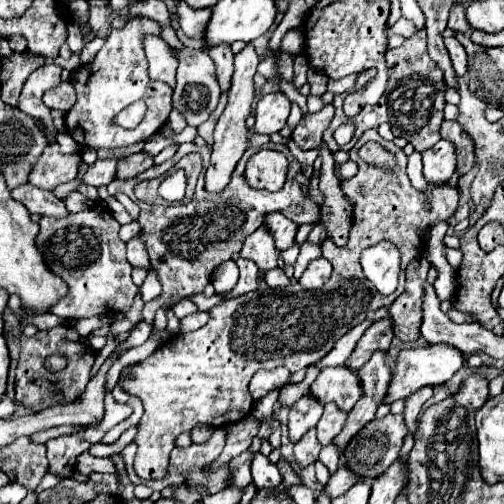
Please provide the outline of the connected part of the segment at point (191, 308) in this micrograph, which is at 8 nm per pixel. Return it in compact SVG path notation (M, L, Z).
M180 300L180 304L176 304L174 306L174 314L178 316L178 318L184 318L184 316L188 316L188 314L194 314L194 312L198 312L198 308L196 308L196 304L192 304L190 300Z

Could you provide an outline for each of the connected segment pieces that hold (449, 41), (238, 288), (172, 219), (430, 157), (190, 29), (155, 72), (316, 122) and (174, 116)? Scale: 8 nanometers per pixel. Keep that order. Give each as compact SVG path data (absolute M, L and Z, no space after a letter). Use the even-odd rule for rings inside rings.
M454 36L452 38L446 38L444 44L446 44L448 52L450 52L450 58L452 58L452 66L456 70L456 76L464 76L466 70L468 70L466 68L466 50L464 50L464 46Z
M238 258L236 260L238 268L240 268L240 278L238 278L238 284L224 294L224 298L238 298L242 294L248 294L256 288L256 264L250 262L250 260L244 260L244 258Z
M184 143L178 148L178 152L174 157L166 162L152 166L145 172L139 174L130 180L112 180L108 184L108 194L114 196L116 192L124 192L140 206L140 216L138 222L144 230L144 242L146 248L150 252L150 262L152 268L156 270L156 276L162 284L162 296L144 304L144 320L148 324L154 322L154 312L158 308L162 308L166 302L170 300L180 300L184 296L192 296L204 290L204 286L210 282L210 274L214 272L216 266L220 266L222 262L230 260L232 254L242 250L244 240L256 232L262 226L262 216L266 216L266 212L282 212L284 216L288 216L290 220L294 220L298 226L300 224L316 224L320 222L320 208L314 200L310 200L308 196L302 194L298 182L294 180L302 168L300 162L290 154L290 150L286 146L280 144L268 144L268 148L283 152L289 162L289 170L287 179L282 190L278 192L262 192L262 190L254 190L246 184L244 180L244 166L246 160L258 152L260 148L252 146L244 152L242 160L238 162L238 168L234 170L234 176L230 180L230 184L226 186L226 192L212 194L205 190L205 170L209 165L210 159L203 159L204 170L202 171L195 188L194 200L188 204L178 204L178 206L152 206L146 202L140 202L134 194L134 187L140 181L159 178L168 174L174 165L185 155L198 152L203 153L203 147L198 147L194 143Z
M440 140L422 152L424 178L428 184L446 184L456 170L456 152L448 140Z
M182 2L176 6L176 12L180 16L180 28L186 36L202 42L202 28L206 28L206 20L210 18L210 10L198 12L194 8L186 8Z
M146 36L144 38L144 50L150 62L150 78L162 80L168 86L176 88L176 68L178 60L172 56L168 44L158 36Z
M328 104L324 106L320 112L316 114L308 114L300 120L300 124L294 128L294 142L302 148L302 150L312 150L318 148L318 144L322 142L322 134L326 130L326 126L330 124L334 116L334 106Z
M174 108L174 112L171 112L168 117L168 126L172 128L172 134L180 134L187 126L185 118L180 112L176 112L176 108Z

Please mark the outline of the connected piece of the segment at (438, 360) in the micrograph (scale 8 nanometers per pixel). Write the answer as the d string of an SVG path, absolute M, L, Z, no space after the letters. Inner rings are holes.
M436 344L436 346L428 346L428 348L416 346L416 348L400 350L400 354L396 358L396 366L392 370L392 380L388 384L388 392L386 392L384 402L392 404L400 398L414 394L416 390L420 390L424 386L444 384L462 368L462 362L464 362L464 354L458 352L458 348L450 348L450 344Z

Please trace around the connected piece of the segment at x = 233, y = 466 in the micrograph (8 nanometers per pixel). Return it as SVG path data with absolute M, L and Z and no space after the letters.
M256 436L254 442L252 442L252 446L230 462L230 472L232 472L232 480L230 480L232 484L230 484L230 488L246 488L250 484L250 480L252 480L252 476L250 476L250 464L252 464L254 454L260 450L260 446L262 446L262 440Z

